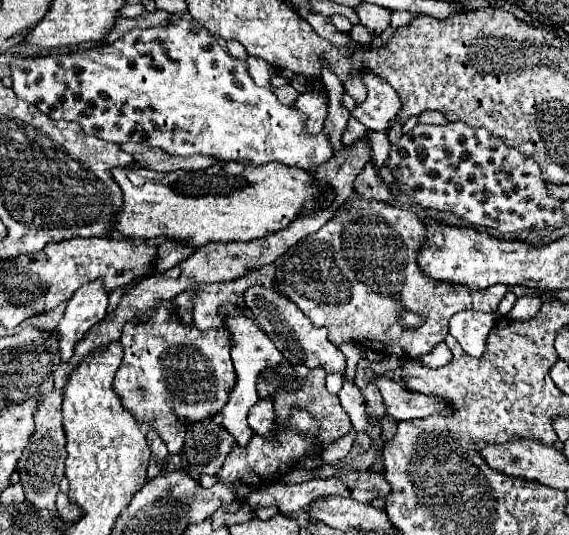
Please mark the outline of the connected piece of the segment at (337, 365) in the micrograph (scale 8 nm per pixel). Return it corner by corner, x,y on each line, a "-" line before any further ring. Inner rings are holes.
255,285
243,293
243,303
247,303
247,315
269,335
275,347
283,353
289,363
305,363
307,367
325,367
329,373
345,371
345,355
327,339
327,329
315,327
287,295
275,289
265,289

